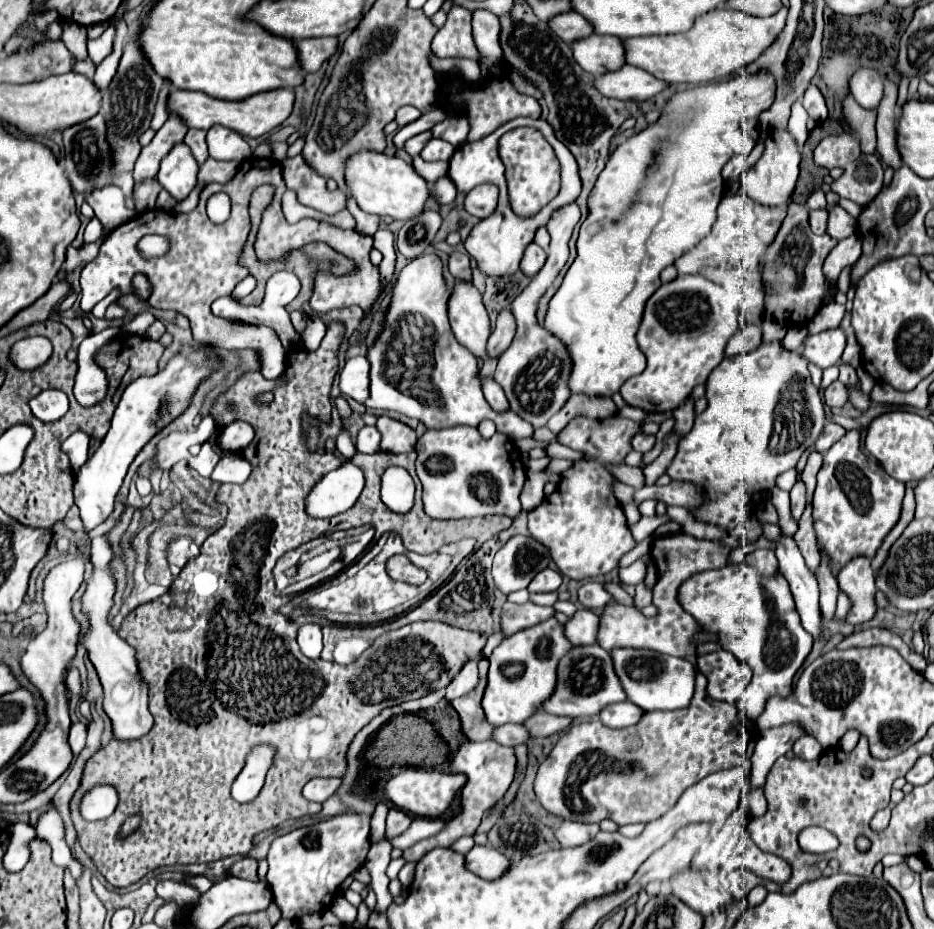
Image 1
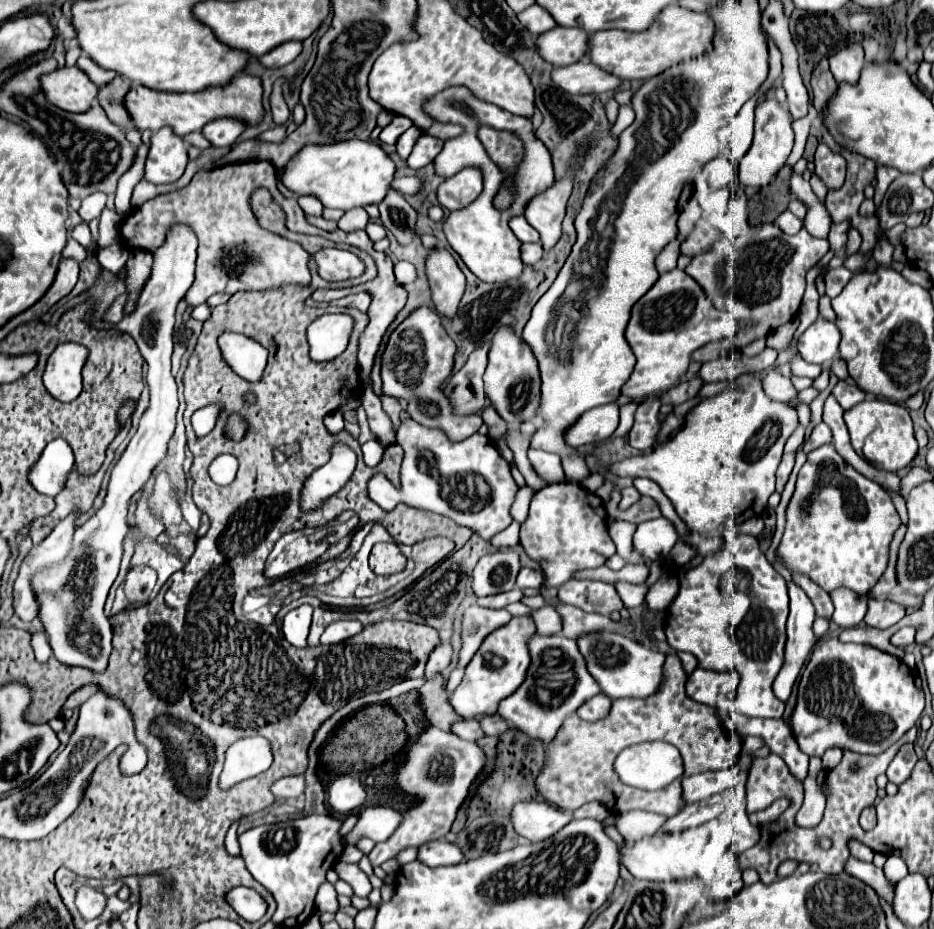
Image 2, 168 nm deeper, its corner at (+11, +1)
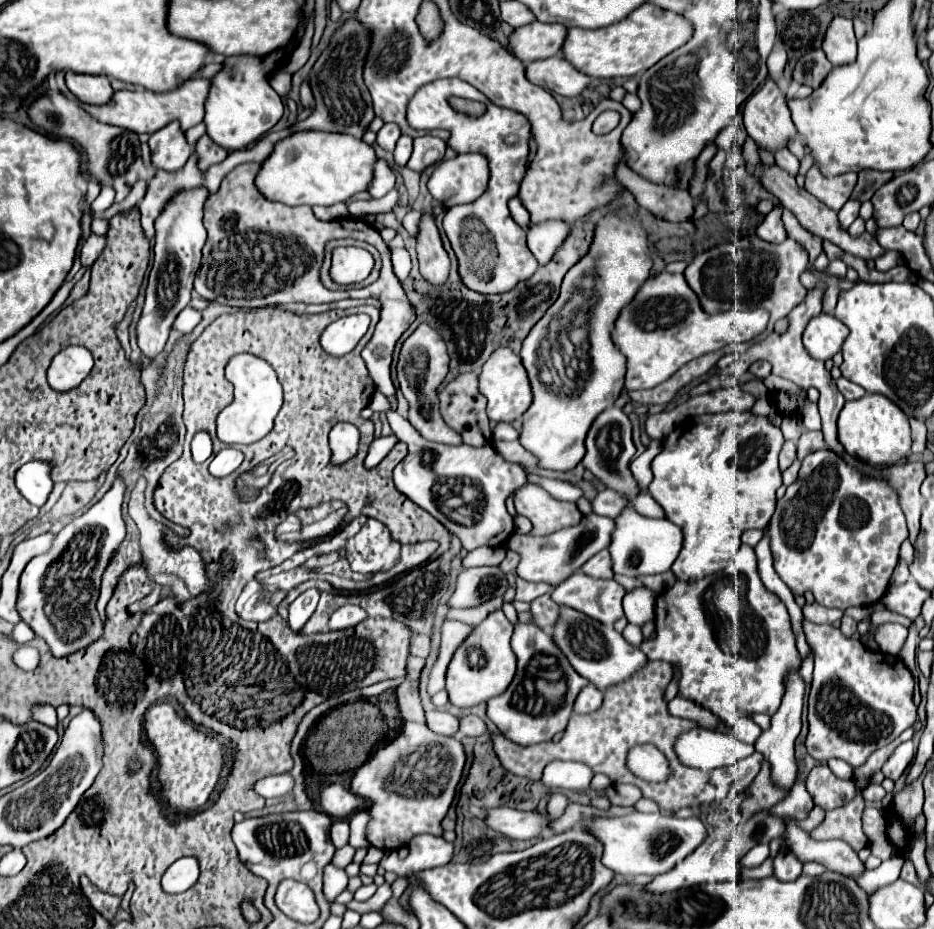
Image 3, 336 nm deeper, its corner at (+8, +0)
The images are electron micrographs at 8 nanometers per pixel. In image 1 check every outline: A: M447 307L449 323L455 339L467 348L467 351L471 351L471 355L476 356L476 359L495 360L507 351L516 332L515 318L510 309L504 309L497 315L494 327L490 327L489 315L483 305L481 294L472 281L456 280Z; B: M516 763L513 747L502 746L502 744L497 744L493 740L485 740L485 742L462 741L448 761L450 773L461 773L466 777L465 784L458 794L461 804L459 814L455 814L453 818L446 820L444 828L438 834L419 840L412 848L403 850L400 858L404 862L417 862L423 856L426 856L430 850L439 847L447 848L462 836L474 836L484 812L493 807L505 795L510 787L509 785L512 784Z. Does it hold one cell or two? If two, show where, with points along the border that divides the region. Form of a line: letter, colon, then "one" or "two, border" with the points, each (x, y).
A: two, border (492, 327), (485, 344), (486, 359)
B: one

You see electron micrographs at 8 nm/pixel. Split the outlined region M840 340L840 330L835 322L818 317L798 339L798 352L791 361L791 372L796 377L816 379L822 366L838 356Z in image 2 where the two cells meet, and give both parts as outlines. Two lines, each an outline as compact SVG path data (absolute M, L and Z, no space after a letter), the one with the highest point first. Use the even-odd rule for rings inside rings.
M818 317L798 339L798 352L807 363L828 365L839 354L840 330L835 322Z
M797 354L797 356L795 356L795 358L791 361L791 368L791 372L794 376L808 377L812 380L819 377L818 375L820 375L823 369L821 365L807 363L804 359L802 359L802 357L800 357L800 354Z

